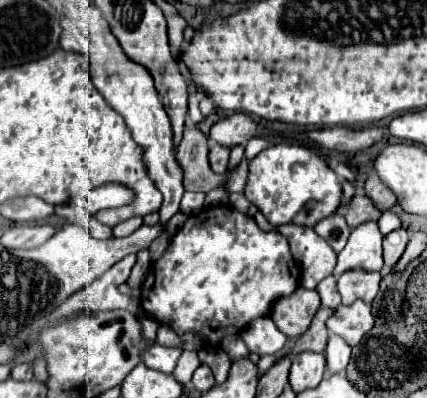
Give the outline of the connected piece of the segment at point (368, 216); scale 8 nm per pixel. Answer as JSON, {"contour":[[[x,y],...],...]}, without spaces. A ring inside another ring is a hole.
{"contour":[[[366,195],[364,197],[354,197],[348,205],[342,203],[338,213],[348,219],[348,225],[352,229],[366,223],[366,221],[378,221],[382,217],[382,211]]]}

